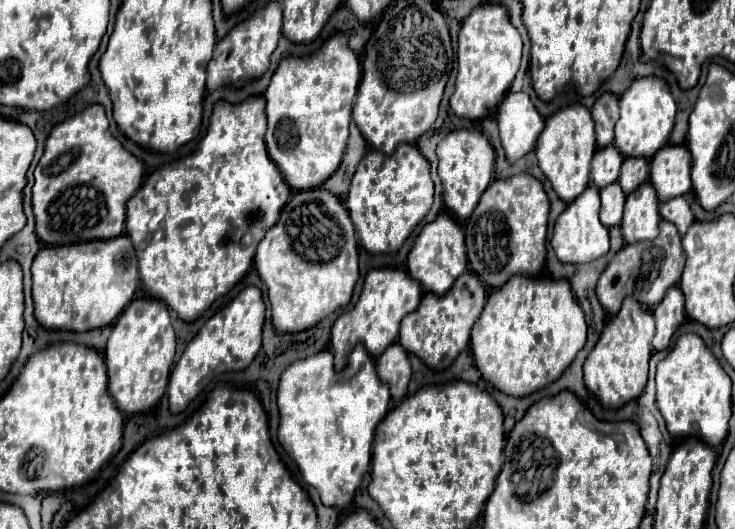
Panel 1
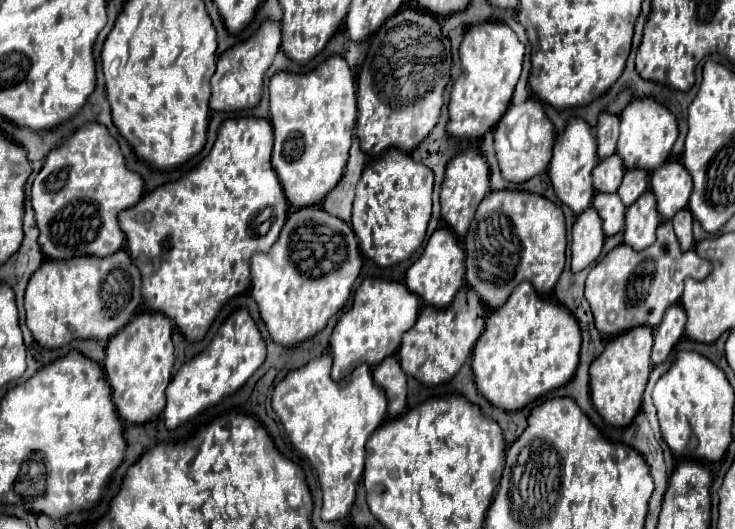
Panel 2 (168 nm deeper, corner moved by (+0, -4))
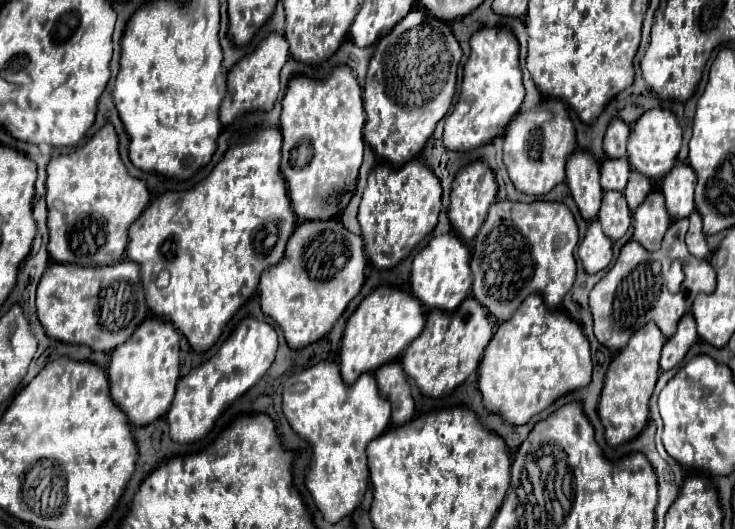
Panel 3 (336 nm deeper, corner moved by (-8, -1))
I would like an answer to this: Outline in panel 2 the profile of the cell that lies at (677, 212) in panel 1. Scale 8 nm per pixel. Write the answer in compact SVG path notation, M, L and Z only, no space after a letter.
M686 208L686 210L678 210L672 218L672 224L674 224L674 232L680 240L680 246L684 250L690 250L694 246L694 236L692 236L692 212Z

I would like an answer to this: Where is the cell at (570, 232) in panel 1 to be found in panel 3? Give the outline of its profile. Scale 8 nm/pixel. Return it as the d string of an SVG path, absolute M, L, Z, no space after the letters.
M594 219L588 227L588 233L584 237L584 241L580 243L578 255L584 263L586 273L598 273L604 267L610 265L612 261L612 241L602 233L600 221Z

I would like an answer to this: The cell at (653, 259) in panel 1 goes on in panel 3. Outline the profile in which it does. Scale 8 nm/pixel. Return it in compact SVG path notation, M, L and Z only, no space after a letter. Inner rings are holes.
M678 219L670 225L666 231L666 237L662 241L662 247L654 253L648 253L640 243L634 239L628 241L614 267L598 281L598 285L590 293L590 315L594 321L594 335L596 339L606 345L612 351L620 351L626 347L632 333L636 333L644 323L654 321L662 335L670 339L676 333L676 323L680 321L680 315L686 315L694 303L694 297L698 293L712 293L716 287L716 273L708 261L698 261L692 257L686 249L684 235L688 231L688 219ZM674 259L680 259L686 265L686 281L680 289L680 293L670 295L666 289L662 271L672 265Z

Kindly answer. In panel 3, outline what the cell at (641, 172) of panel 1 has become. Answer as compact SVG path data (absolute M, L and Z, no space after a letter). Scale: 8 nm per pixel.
M632 171L630 179L628 179L628 185L624 189L624 197L628 201L628 207L630 211L636 211L638 205L646 199L646 195L652 191L652 181L636 171Z

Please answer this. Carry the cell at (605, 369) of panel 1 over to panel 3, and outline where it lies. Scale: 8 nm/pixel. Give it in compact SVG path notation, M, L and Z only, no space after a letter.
M646 323L642 329L638 329L628 345L614 357L614 361L608 367L602 397L598 403L598 415L604 425L604 437L606 443L612 447L618 447L636 435L648 425L648 403L654 393L654 385L660 375L660 351L664 345L664 335L656 327L656 323Z

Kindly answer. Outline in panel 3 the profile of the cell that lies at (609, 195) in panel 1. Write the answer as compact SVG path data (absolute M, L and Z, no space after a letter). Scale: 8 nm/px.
M606 191L602 199L602 207L598 213L598 221L602 223L602 231L608 239L618 241L632 223L632 213L622 193Z

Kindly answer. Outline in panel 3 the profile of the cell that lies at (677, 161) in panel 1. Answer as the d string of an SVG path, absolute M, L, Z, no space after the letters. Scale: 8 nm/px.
M676 163L676 167L662 179L662 193L672 219L688 217L694 211L694 187L696 173L686 163Z

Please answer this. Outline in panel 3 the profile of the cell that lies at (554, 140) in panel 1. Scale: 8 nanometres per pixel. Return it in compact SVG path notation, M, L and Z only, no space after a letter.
M576 151L570 155L566 163L566 183L582 217L586 221L594 221L602 203L598 161L586 151Z

